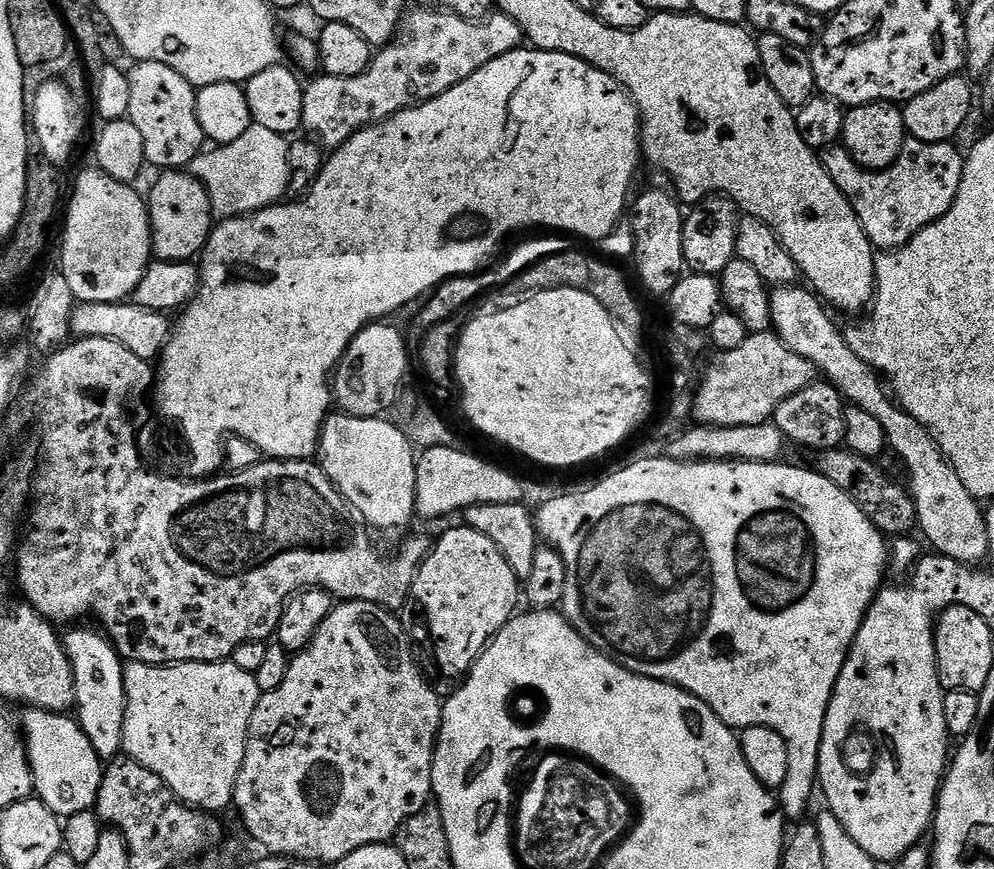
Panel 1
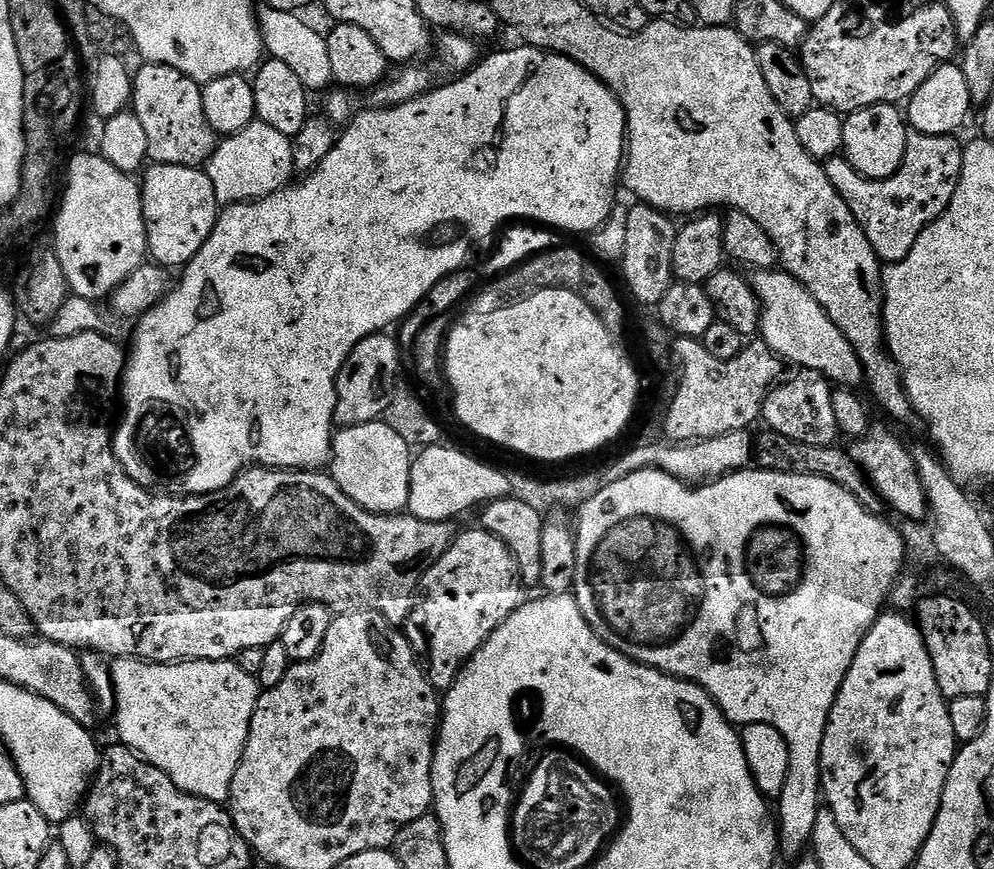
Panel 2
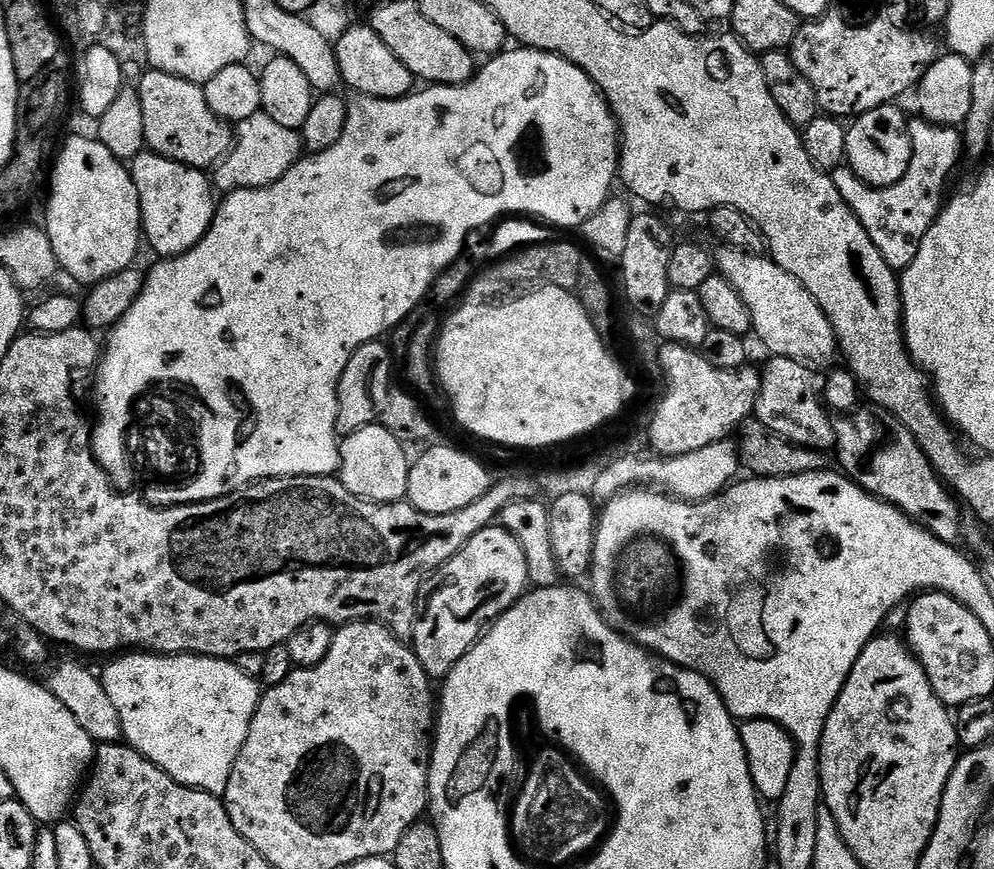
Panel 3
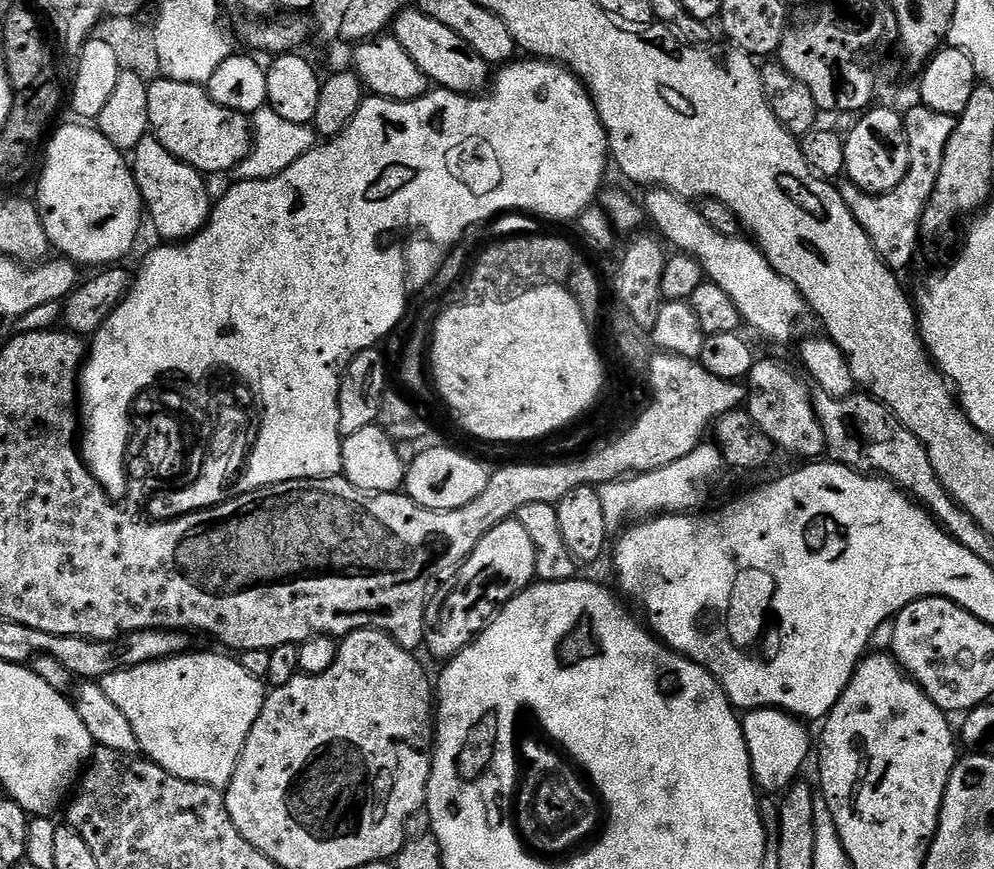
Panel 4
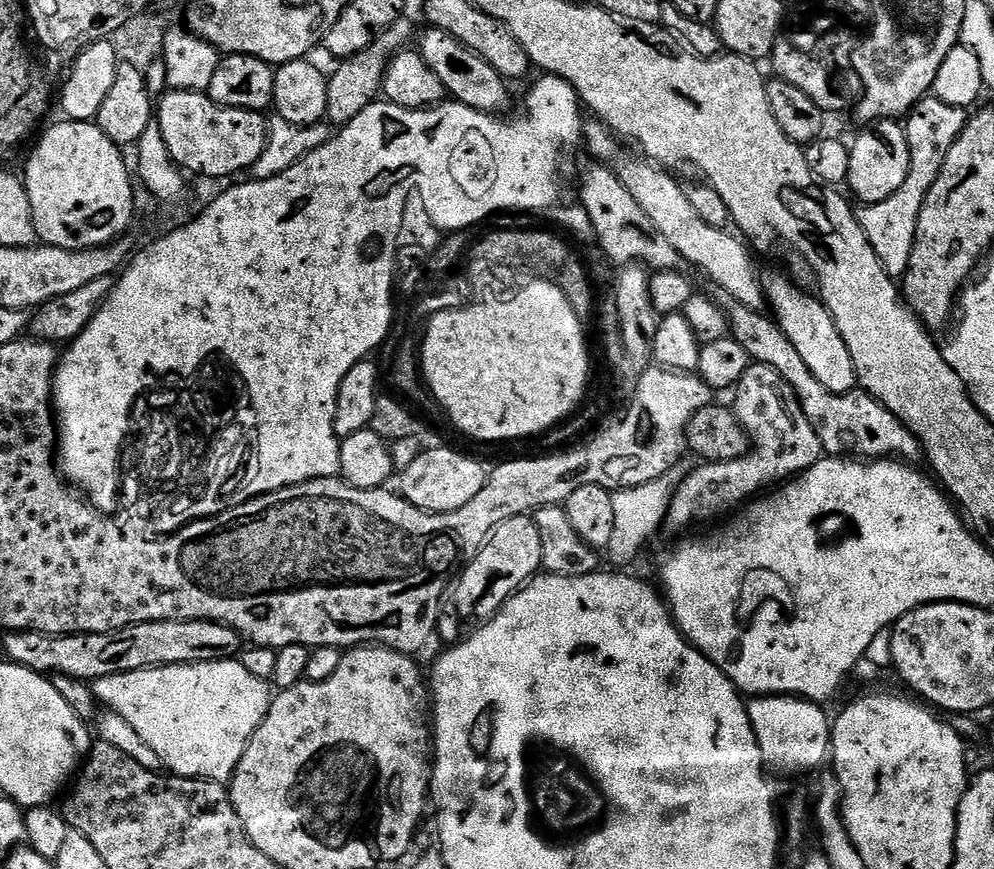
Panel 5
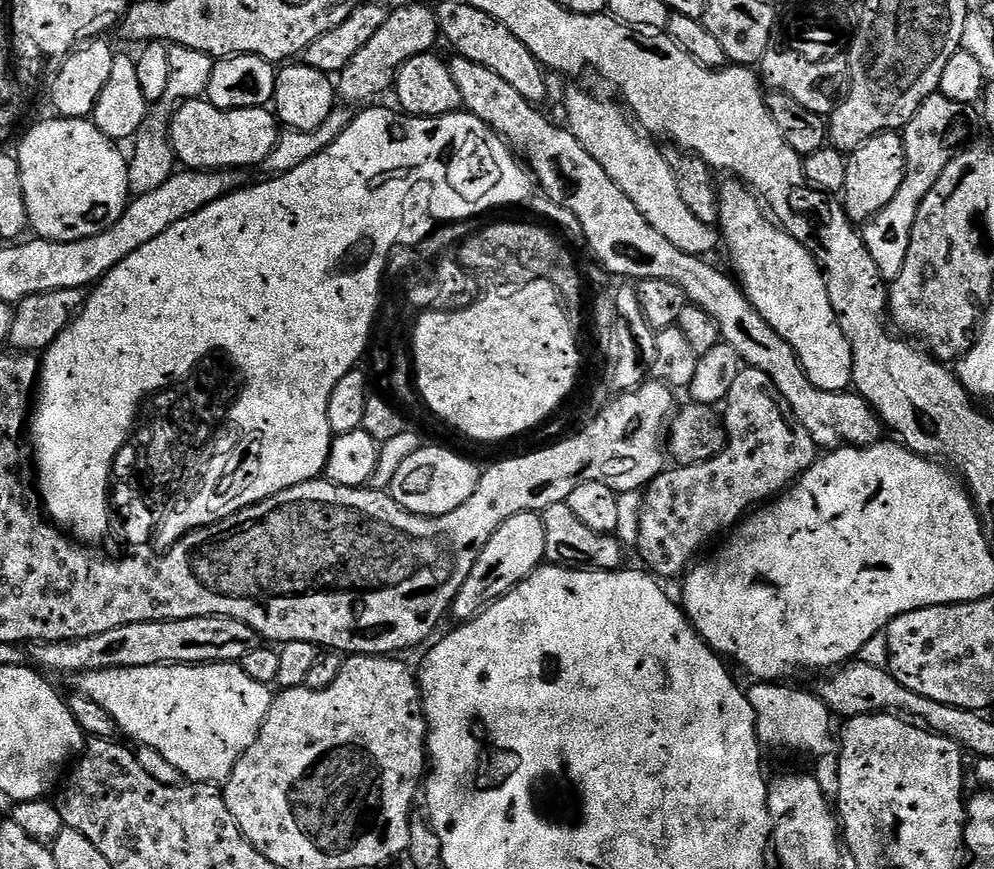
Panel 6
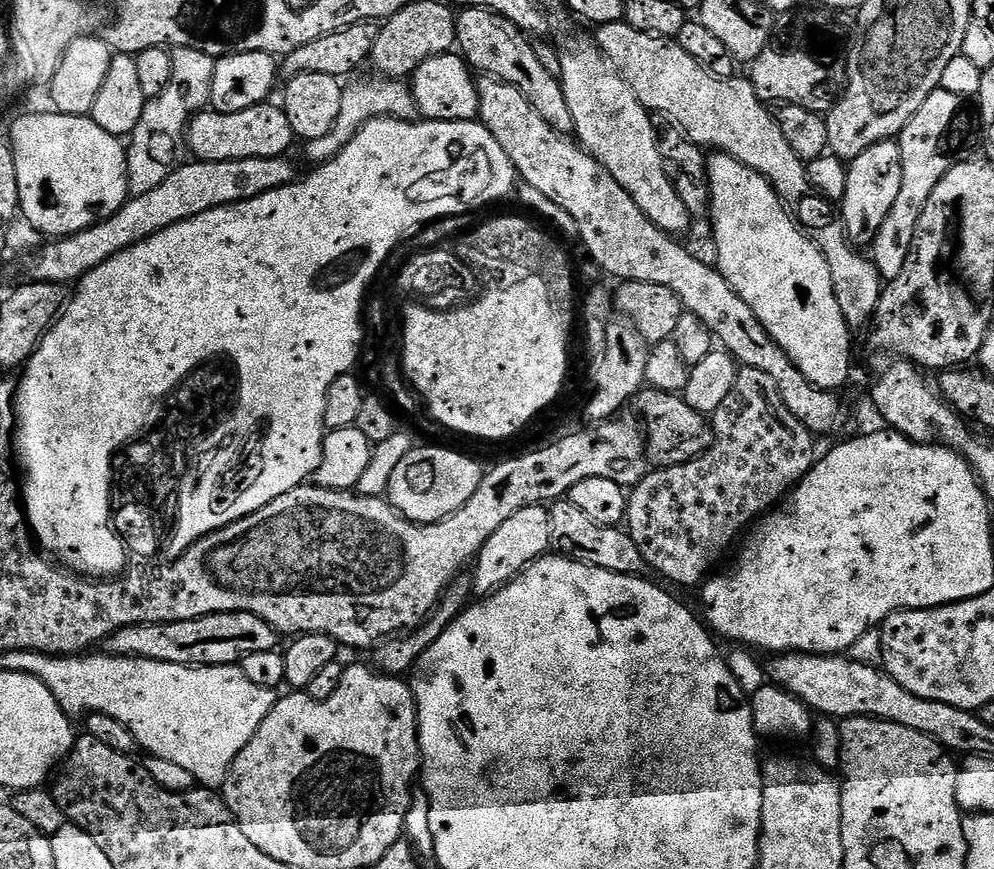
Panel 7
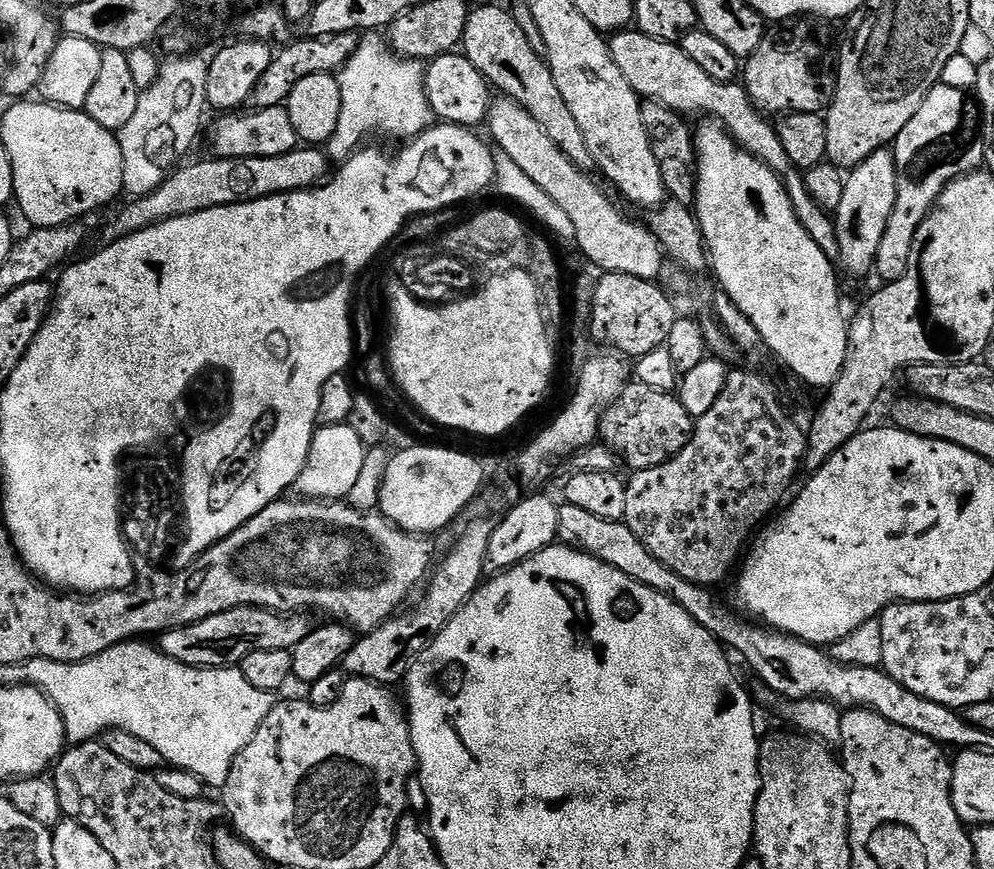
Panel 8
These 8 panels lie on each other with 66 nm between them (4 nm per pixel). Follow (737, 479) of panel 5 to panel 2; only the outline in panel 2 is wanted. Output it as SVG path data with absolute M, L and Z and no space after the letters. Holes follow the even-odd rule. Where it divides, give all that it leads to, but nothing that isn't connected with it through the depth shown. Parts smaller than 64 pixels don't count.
M800 370L795 373L793 380L785 379L776 385L764 403L763 423L771 431L782 434L786 438L794 438L794 442L806 442L809 446L830 446L841 439L842 433L838 426L838 417L834 414L833 385L822 374Z

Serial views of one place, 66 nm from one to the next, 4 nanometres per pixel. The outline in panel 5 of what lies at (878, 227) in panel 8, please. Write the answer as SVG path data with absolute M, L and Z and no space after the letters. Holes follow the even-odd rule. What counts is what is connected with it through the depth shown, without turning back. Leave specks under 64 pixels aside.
M878 120L871 125L872 132L864 132L856 141L850 144L850 174L848 175L847 187L852 188L851 195L857 196L860 204L873 204L882 202L906 182L906 174L910 170L910 146L908 145L908 134L903 123L895 120Z

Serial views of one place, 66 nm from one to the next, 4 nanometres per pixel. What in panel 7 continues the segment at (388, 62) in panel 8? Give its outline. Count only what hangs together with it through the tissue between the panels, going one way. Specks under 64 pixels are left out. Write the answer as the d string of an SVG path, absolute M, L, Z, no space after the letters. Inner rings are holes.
M372 78L376 80L356 80L352 85L347 85L342 94L342 106L338 110L338 118L330 131L322 134L322 138L314 138L303 145L304 156L313 160L313 165L319 166L325 160L333 160L354 138L354 134L362 125L379 116L390 116L398 120L406 120L417 115L416 104L412 100L412 89L407 83L393 78Z

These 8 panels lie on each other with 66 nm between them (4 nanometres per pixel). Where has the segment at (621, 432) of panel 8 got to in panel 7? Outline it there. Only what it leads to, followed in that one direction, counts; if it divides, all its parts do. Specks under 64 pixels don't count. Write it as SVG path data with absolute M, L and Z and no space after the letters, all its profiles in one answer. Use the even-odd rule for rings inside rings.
M641 390L634 397L640 411L644 433L644 447L648 463L653 469L688 464L708 451L712 444L712 425L705 413L694 410L684 401L683 395L655 390Z

